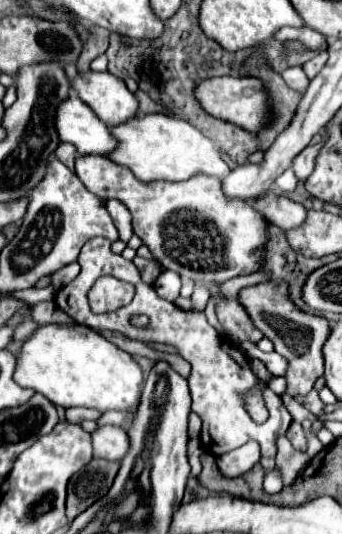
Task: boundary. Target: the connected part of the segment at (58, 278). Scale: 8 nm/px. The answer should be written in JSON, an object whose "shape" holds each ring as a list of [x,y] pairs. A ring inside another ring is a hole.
{"shape":[[[68,263],[66,267],[62,267],[62,269],[58,269],[58,271],[54,271],[50,275],[50,285],[58,291],[58,289],[66,287],[78,275],[78,271],[80,271],[80,265],[78,263]]]}

